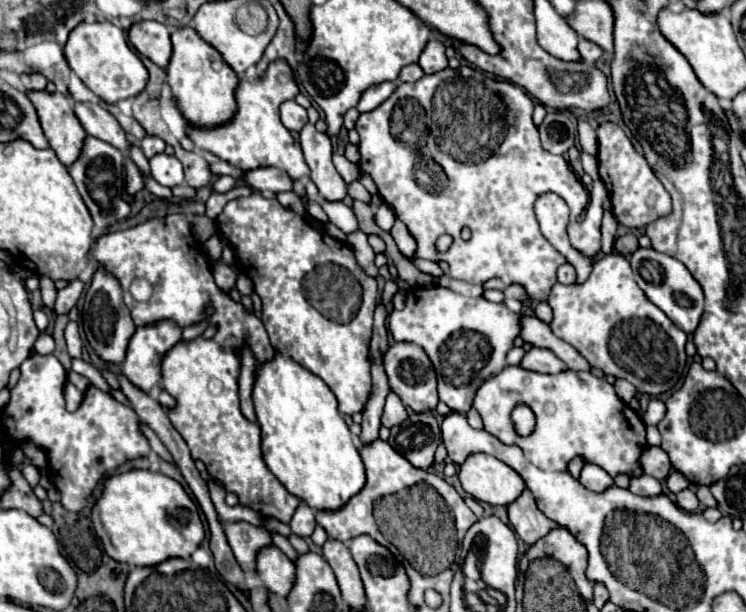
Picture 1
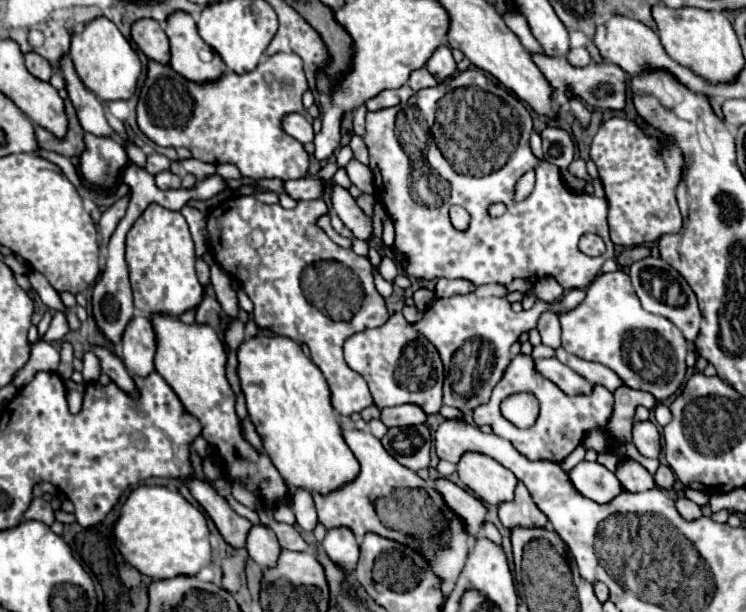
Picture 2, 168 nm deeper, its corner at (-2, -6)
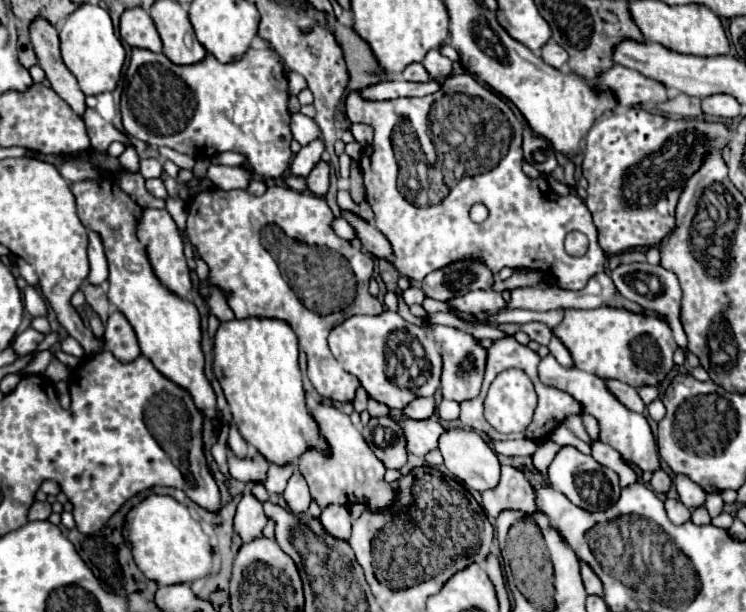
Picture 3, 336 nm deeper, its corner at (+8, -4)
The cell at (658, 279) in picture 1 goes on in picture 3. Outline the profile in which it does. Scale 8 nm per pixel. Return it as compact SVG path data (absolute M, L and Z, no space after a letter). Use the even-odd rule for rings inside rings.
M634 262L634 264L620 264L616 270L610 272L610 276L612 276L612 280L614 280L616 290L618 290L624 298L636 302L638 306L642 306L642 308L646 308L646 310L650 310L650 312L660 314L660 316L666 320L666 324L672 328L676 344L678 344L680 348L686 348L686 332L684 332L682 322L680 322L682 290L680 290L680 282L678 282L678 278L676 278L674 272L662 268L660 264L652 266L652 264L648 264L648 262Z

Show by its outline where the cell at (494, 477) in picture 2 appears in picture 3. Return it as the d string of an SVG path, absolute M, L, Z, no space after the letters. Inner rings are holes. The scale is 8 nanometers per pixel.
M448 430L440 436L440 452L444 456L444 466L450 470L450 474L458 480L462 480L468 488L484 492L492 490L500 482L500 462L492 448L486 444L482 436L476 432L466 432L466 430Z

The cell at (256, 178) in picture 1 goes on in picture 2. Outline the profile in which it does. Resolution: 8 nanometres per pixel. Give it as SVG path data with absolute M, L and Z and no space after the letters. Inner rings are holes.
M304 176L304 178L298 178L298 180L288 180L284 186L286 186L286 192L294 200L316 200L324 194L324 180L312 178L312 176Z

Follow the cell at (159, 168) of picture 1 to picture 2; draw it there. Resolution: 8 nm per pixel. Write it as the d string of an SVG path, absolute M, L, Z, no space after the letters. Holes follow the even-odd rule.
M160 172L160 174L156 174L156 186L160 190L176 190L176 188L180 188L180 178L172 172Z

